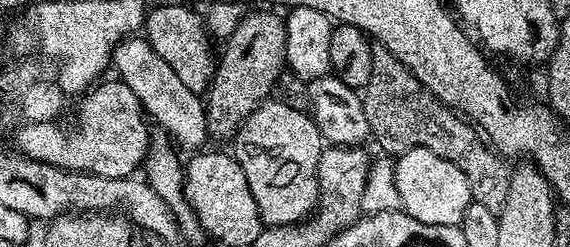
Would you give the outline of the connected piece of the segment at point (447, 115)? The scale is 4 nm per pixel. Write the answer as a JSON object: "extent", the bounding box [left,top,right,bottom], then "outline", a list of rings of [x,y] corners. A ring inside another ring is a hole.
{"extent":[362,42,510,212],"outline":[[[372,42],[372,75],[362,91],[362,97],[371,141],[376,141],[384,149],[381,151],[385,155],[399,156],[414,148],[430,148],[430,152],[438,152],[438,156],[462,168],[472,189],[472,201],[486,204],[486,208],[497,212],[503,209],[506,204],[506,194],[510,192],[509,163],[492,149],[473,123],[439,102],[380,42]]]}

